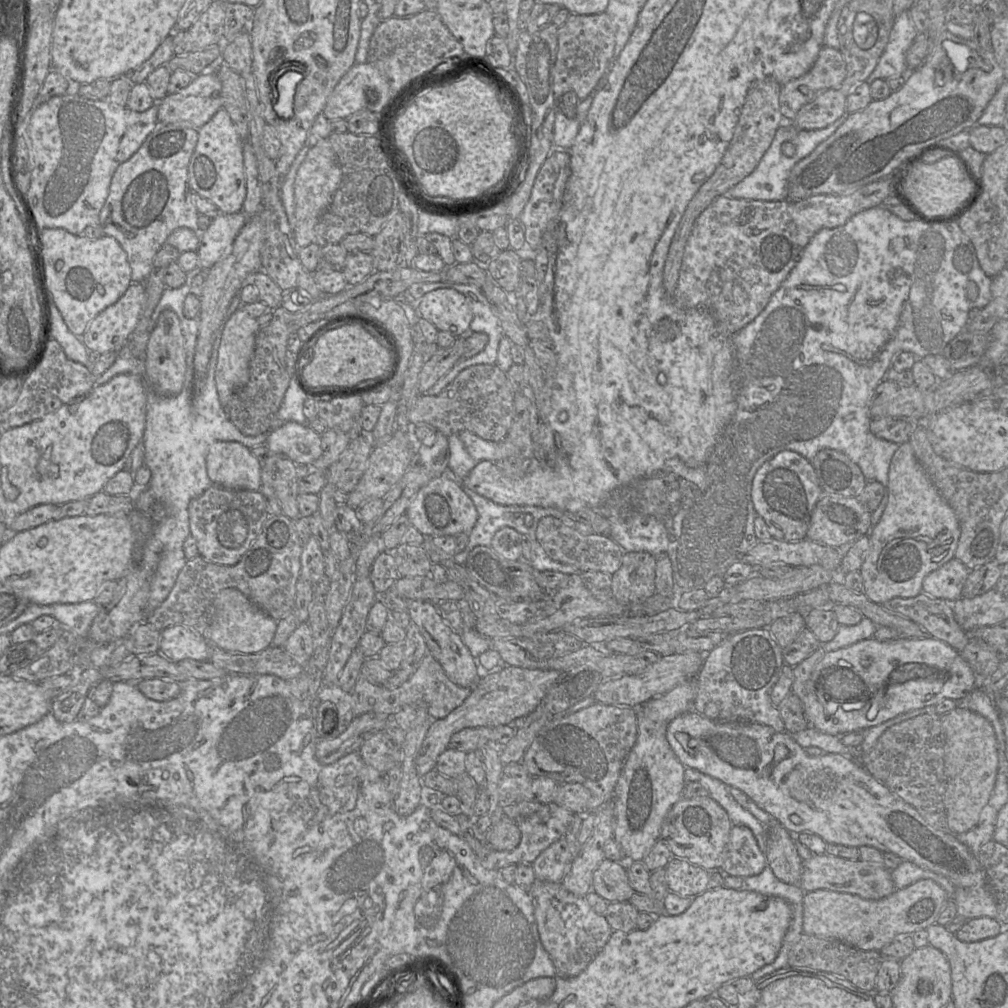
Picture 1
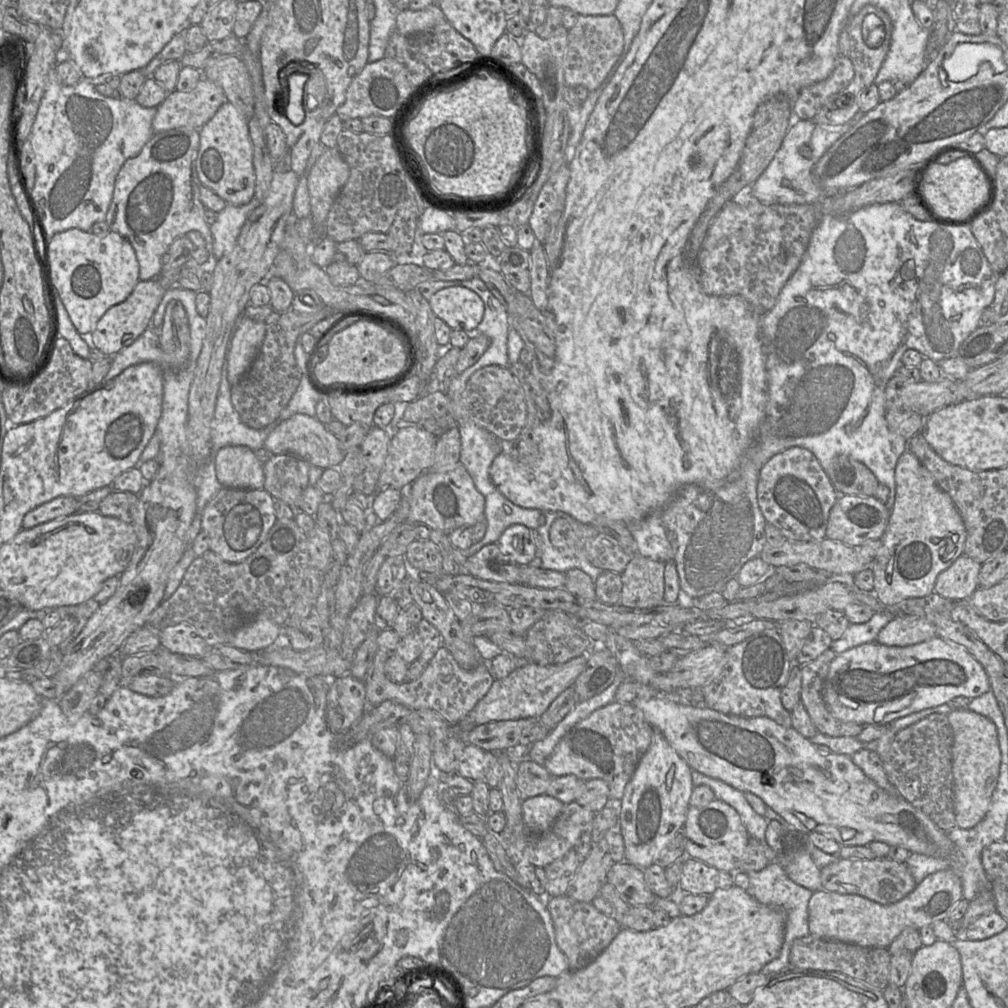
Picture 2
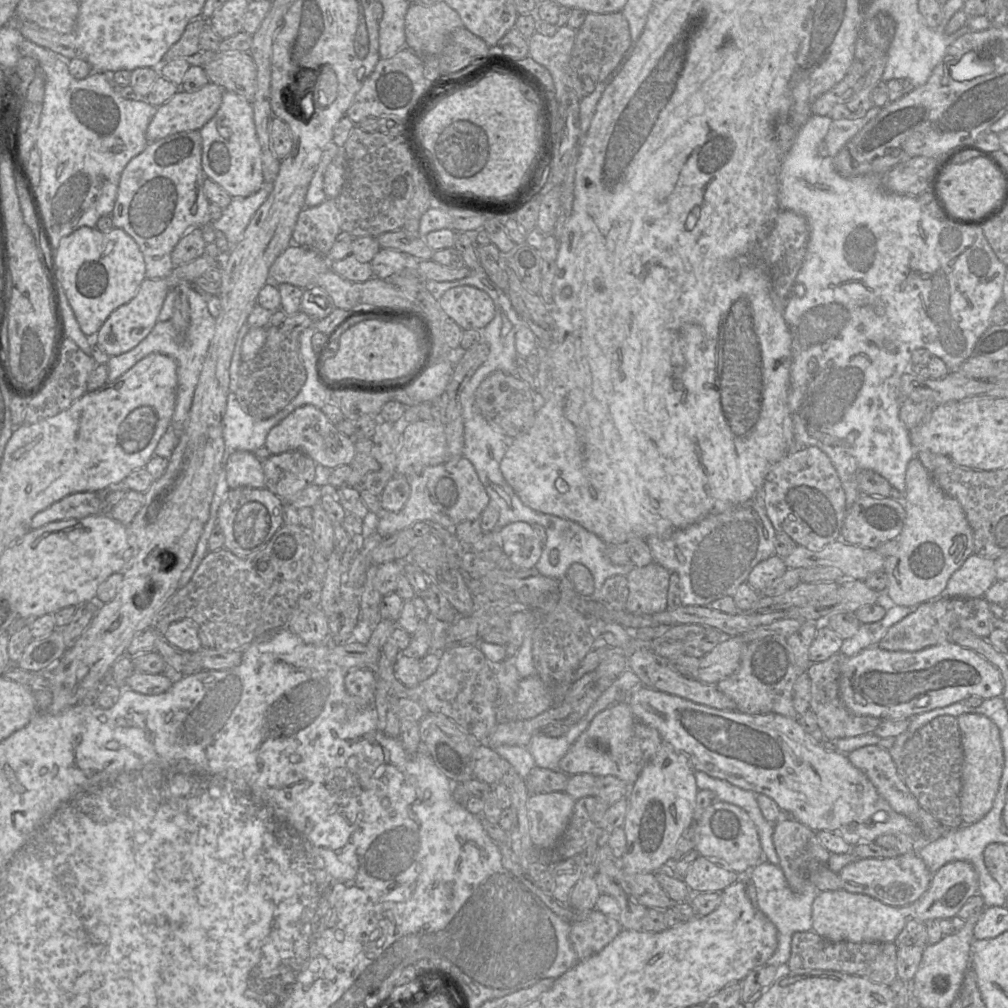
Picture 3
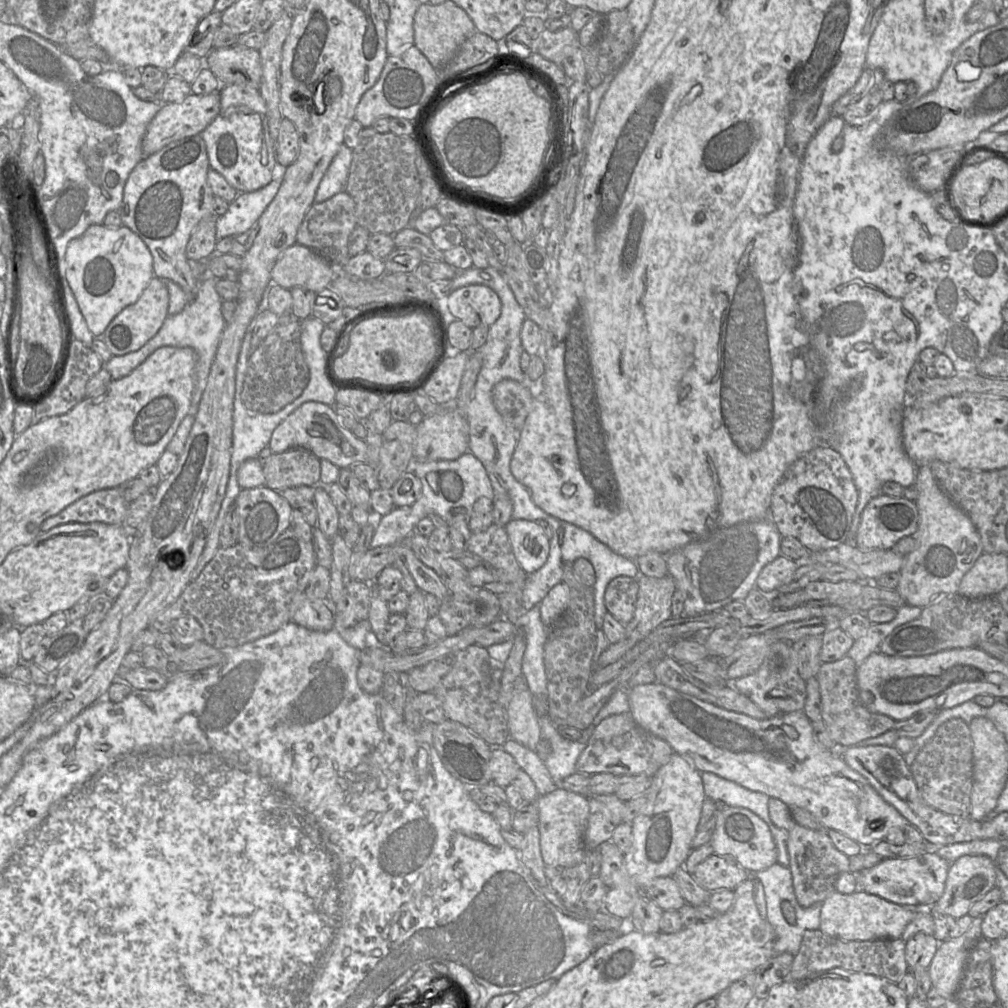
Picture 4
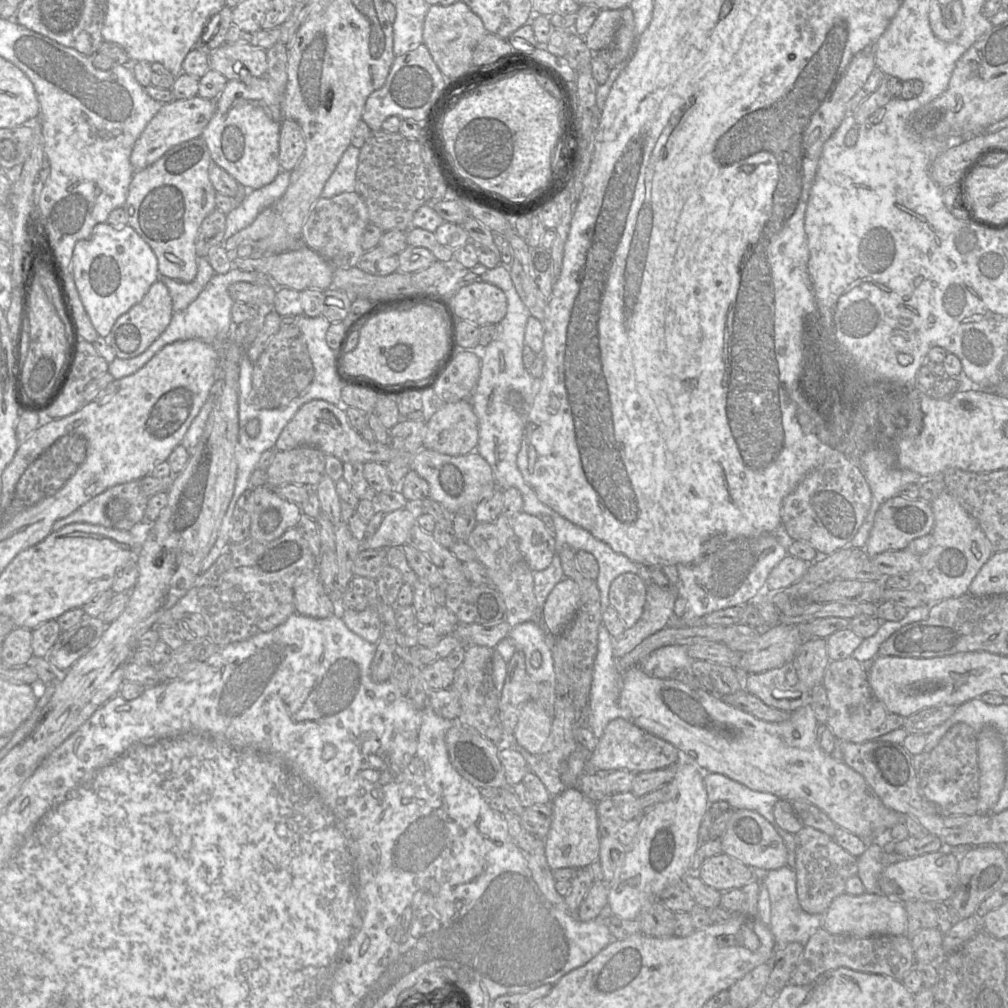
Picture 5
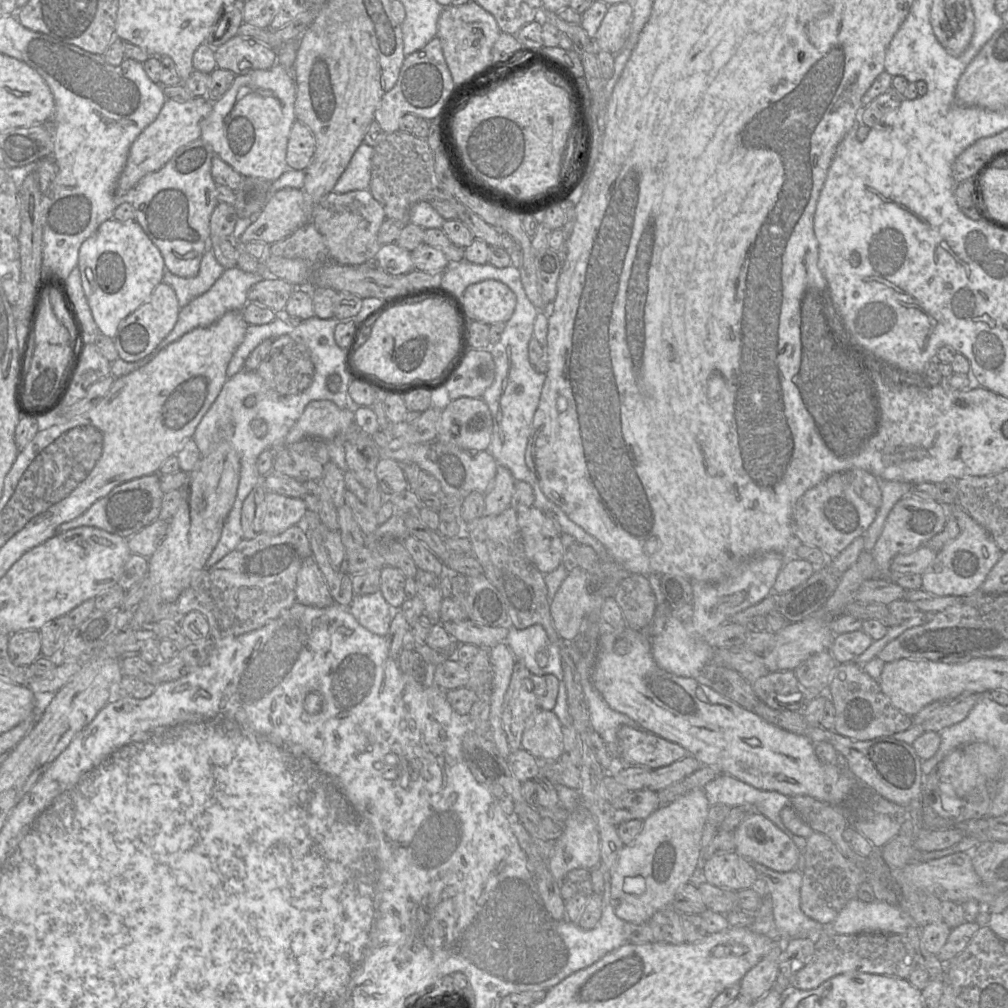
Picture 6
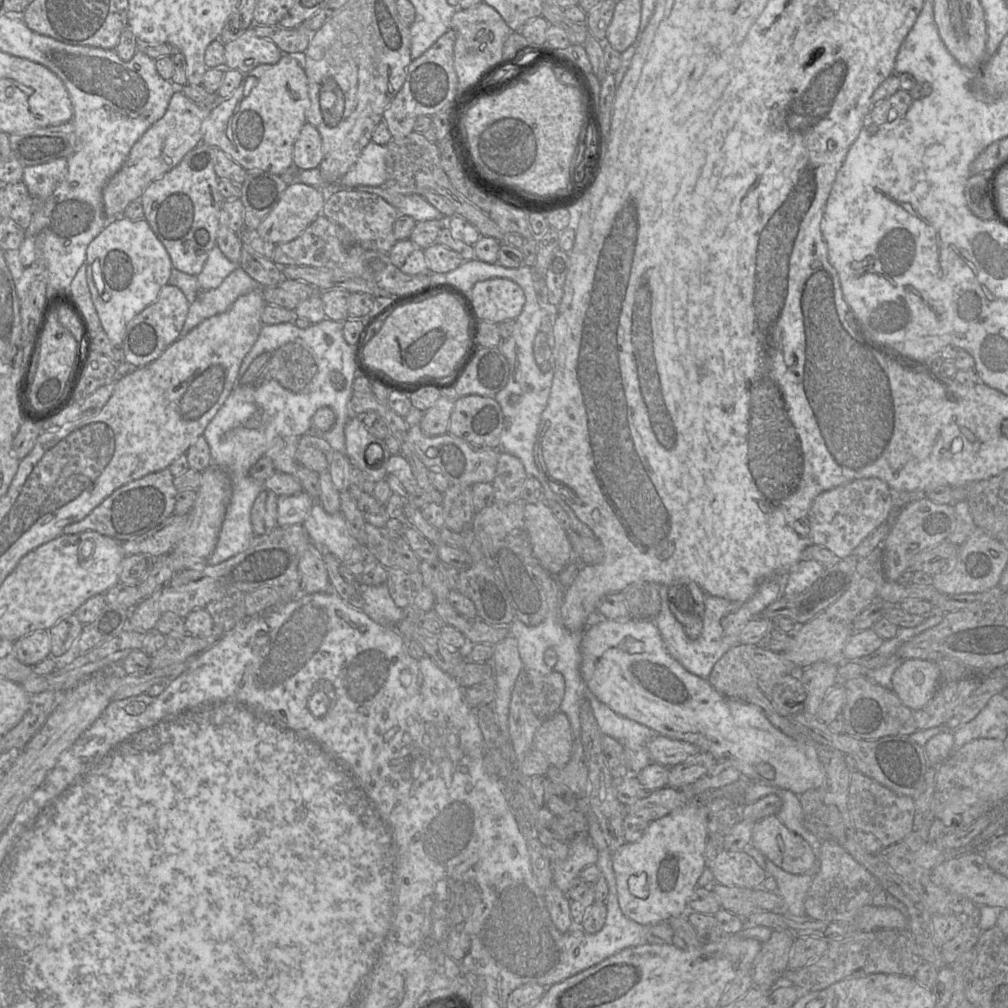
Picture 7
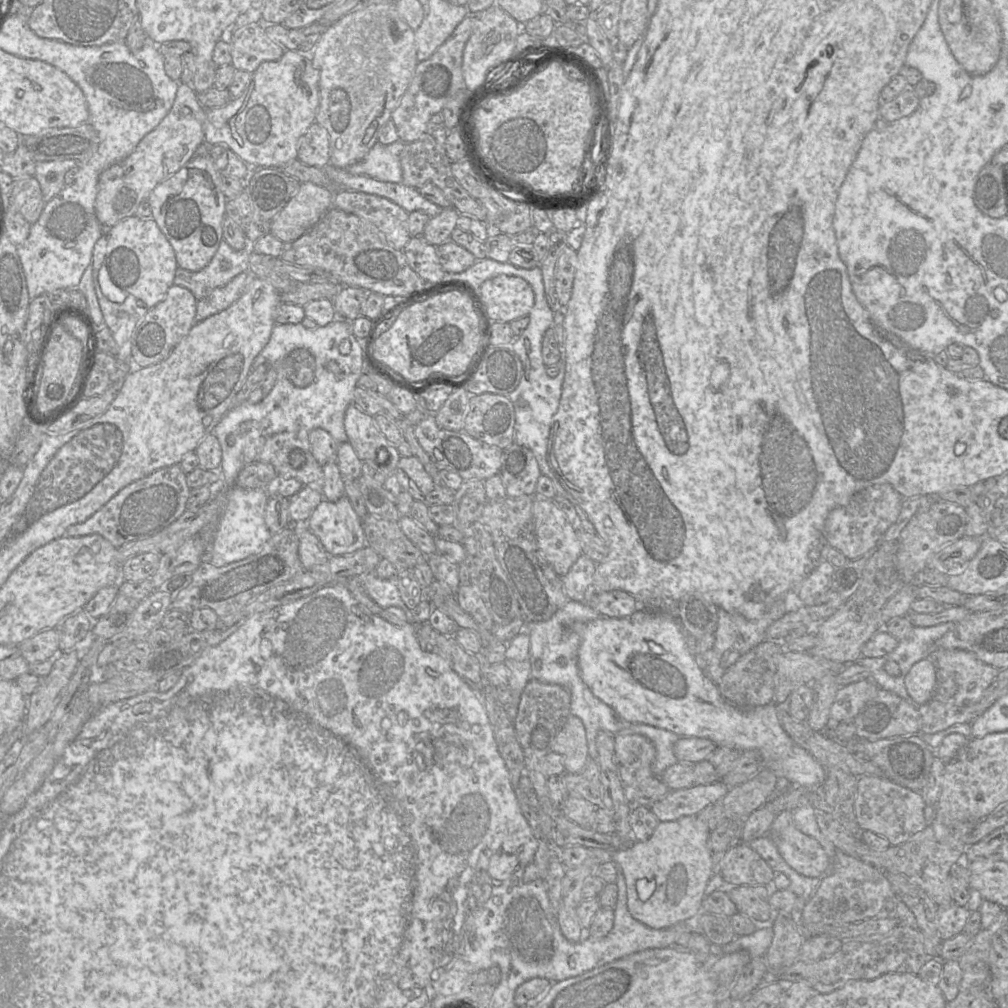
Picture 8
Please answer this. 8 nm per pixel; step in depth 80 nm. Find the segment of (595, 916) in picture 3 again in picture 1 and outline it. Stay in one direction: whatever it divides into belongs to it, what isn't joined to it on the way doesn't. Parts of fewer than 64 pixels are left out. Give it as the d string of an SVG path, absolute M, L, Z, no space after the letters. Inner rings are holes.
M536 879L529 892L540 941L549 954L557 977L574 977L592 962L613 930L604 915L596 913L585 897L574 895L562 883Z

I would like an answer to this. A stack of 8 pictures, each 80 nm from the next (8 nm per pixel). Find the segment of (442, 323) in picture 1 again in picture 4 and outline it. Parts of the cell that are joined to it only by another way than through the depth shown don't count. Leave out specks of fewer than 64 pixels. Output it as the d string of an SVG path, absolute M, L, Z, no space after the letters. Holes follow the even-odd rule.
M470 284L453 291L445 300L449 312L467 327L490 327L501 315L501 301L490 287Z

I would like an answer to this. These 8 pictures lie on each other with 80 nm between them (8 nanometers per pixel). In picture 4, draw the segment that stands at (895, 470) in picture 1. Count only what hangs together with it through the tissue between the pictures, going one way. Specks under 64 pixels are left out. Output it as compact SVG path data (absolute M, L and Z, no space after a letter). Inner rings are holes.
M928 465L917 466L917 475L914 484L917 488L915 503L919 512L919 525L912 537L917 541L917 548L903 557L903 563L899 571L900 578L895 590L906 605L923 608L942 596L958 594L958 587L963 576L983 554L983 548L980 535L971 519L939 487Z

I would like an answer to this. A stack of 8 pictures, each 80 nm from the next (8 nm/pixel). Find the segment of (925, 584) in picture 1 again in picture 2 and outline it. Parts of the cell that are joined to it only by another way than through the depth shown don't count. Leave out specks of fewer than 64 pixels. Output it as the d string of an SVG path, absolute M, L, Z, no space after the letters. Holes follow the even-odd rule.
M961 555L936 578L934 592L951 601L969 599L978 589L981 564Z

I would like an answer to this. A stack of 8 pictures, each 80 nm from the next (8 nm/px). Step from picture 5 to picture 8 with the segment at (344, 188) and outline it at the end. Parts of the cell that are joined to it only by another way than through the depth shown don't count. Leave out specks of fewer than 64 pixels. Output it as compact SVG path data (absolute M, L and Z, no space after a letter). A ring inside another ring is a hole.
M400 139L385 145L377 142L360 161L347 167L349 173L366 175L383 182L402 183L400 154L405 142Z

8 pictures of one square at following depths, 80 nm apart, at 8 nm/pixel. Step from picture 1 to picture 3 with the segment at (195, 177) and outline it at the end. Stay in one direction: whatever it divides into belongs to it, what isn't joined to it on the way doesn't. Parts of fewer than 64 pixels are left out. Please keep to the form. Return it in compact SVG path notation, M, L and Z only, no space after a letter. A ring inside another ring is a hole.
M224 91L219 110L200 130L200 134L202 136L202 167L208 178L218 183L233 198L252 195L264 186L262 151L256 134L252 103L234 92Z

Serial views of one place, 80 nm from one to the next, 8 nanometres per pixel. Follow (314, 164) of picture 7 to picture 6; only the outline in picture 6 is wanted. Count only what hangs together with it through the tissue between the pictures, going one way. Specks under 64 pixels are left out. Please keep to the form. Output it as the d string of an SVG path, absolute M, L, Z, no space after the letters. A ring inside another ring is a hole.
M295 121L291 127L286 153L288 168L305 170L315 151L315 136L303 122Z

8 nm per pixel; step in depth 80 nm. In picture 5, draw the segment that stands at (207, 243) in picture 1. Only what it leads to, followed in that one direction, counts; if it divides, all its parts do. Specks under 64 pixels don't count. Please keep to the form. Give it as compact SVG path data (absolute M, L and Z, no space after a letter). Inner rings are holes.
M291 171L279 173L270 183L256 190L249 190L238 200L237 206L226 214L225 239L250 226L257 216L282 197L290 183Z

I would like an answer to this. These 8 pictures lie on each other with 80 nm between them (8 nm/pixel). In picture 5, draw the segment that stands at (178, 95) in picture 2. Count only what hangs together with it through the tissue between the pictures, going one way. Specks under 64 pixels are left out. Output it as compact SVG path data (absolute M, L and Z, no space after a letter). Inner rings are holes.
M199 95L164 103L160 111L148 123L133 147L130 160L134 170L145 169L161 158L172 147L200 137L215 111L216 100L203 98Z

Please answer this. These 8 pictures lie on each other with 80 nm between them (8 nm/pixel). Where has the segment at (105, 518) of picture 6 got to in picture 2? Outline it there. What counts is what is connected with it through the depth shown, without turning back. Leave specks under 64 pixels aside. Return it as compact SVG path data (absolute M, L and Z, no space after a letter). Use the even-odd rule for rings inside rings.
M57 497L29 511L23 518L22 529L31 529L51 520L72 515L78 511L77 498Z

